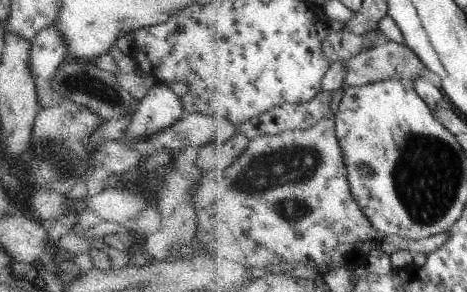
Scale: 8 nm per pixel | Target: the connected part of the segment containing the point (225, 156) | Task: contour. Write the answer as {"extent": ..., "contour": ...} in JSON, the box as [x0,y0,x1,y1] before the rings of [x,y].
{"extent":[196,132,252,172],"contour":[[[239,132],[224,144],[206,144],[198,153],[196,165],[203,172],[224,172],[229,169],[247,150],[252,139]]]}

